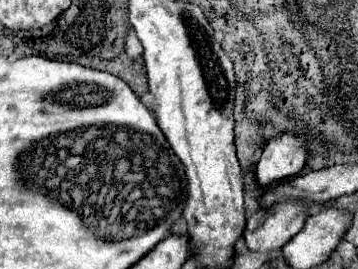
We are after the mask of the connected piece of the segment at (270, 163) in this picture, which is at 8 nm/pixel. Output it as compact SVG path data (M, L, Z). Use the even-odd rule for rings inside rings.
M283 133L281 137L271 139L257 163L257 183L261 187L267 187L271 183L297 175L309 157L303 145L303 139L295 137L293 133Z

